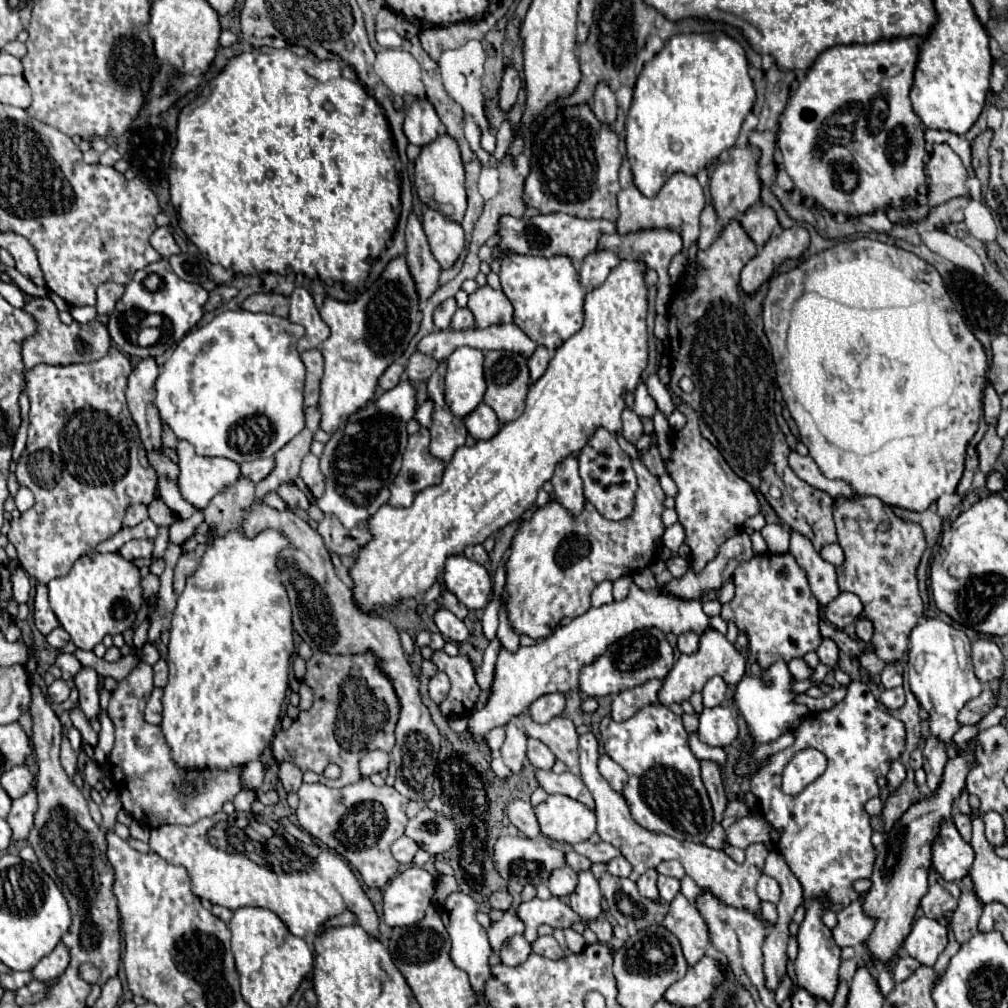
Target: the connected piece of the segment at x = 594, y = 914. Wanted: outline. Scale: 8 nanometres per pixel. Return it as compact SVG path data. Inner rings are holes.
M591 870L579 872L579 884L569 898L571 898L569 906L581 916L583 922L593 922L593 920L603 916L599 882L591 874Z

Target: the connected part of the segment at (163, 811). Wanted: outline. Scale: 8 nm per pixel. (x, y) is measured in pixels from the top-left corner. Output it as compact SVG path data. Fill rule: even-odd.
M139 662L133 672L123 678L111 692L109 718L115 724L115 746L109 756L111 776L117 784L123 808L149 828L161 824L195 824L205 816L221 812L223 802L233 800L241 792L239 774L241 770L231 770L229 774L213 774L211 770L177 770L169 754L169 746L161 738L161 728L151 726L143 720L145 702L153 690L153 668Z

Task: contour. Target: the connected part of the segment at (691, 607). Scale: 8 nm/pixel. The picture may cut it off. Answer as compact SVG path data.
M657 584L651 590L641 590L639 586L631 586L629 596L621 602L603 604L599 608L589 608L585 614L571 620L569 626L559 626L551 636L543 638L535 646L519 648L515 654L505 650L499 652L495 664L495 678L491 684L491 694L487 704L471 712L469 716L469 732L475 742L483 742L487 732L495 726L507 724L513 716L519 716L535 702L539 696L551 692L569 692L579 686L581 668L593 664L613 642L629 636L635 630L659 628L661 632L681 636L685 632L705 634L709 630L709 618L705 616L701 602L679 598L665 592L665 584Z

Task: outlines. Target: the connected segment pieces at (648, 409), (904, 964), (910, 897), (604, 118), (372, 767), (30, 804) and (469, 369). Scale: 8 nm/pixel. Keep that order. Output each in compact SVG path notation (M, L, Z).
M641 382L641 384L637 386L637 390L635 390L633 412L635 412L637 416L641 416L641 418L643 418L643 416L653 418L655 412L657 412L657 404L655 404L655 400L649 396L649 392L647 392L647 388L645 388L643 382Z
M899 954L899 958L897 958L897 962L895 962L895 970L893 970L893 976L895 976L895 980L897 982L901 982L901 980L905 980L905 978L909 978L917 968L919 968L921 964L915 960L915 958L911 958L909 954Z
M965 748L957 758L947 762L943 782L939 790L913 804L893 826L893 830L885 838L887 854L883 860L875 860L875 868L871 874L871 888L863 896L863 912L875 920L875 928L871 936L865 940L865 950L877 962L891 962L897 958L905 938L911 932L911 924L915 912L919 908L919 900L925 896L927 890L927 874L929 874L929 860L931 860L931 842L939 832L939 822L951 816L951 806L955 798L965 788L965 776L969 766L973 764L971 748Z
M599 84L597 90L595 90L595 96L593 96L593 114L597 116L597 120L603 126L613 128L615 114L617 114L617 104L615 104L615 94L605 84Z
M373 750L361 758L359 770L361 770L361 776L371 776L375 772L387 770L387 764L389 764L389 754L385 754L381 750Z
M35 790L27 792L25 796L13 800L13 808L7 816L7 824L13 830L13 842L23 842L27 840L29 828L33 824L33 814L37 810L37 798L35 798Z
M461 346L447 358L445 374L445 406L457 418L469 416L485 394L483 352Z

